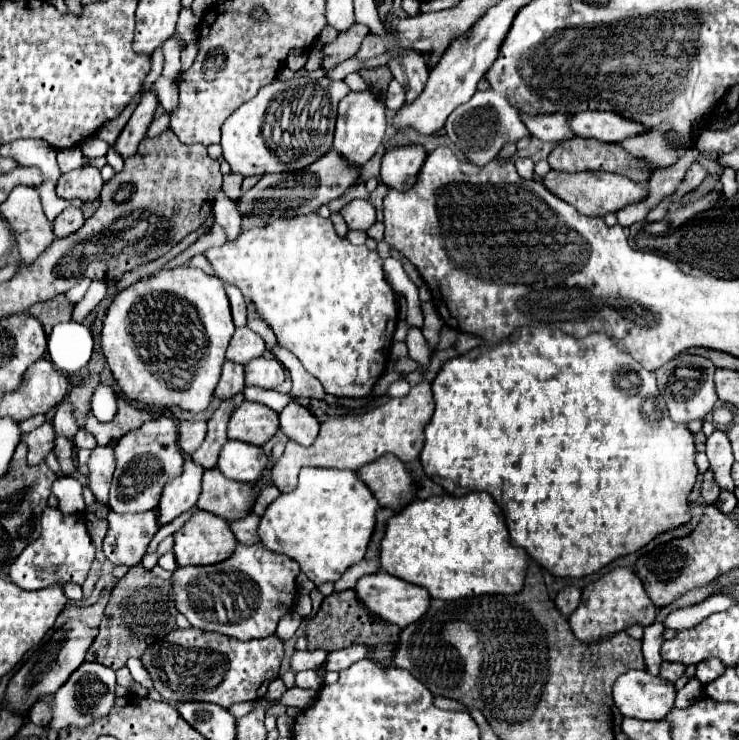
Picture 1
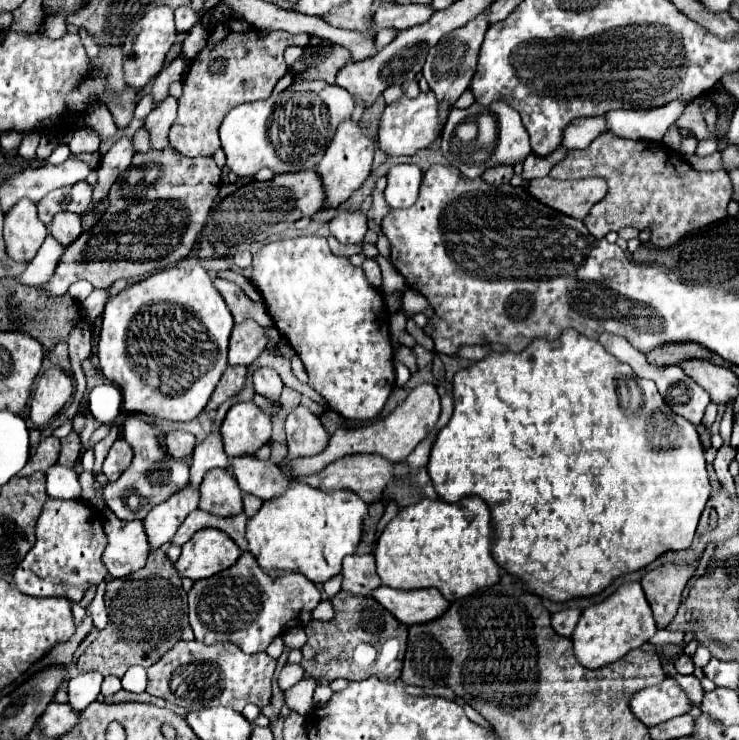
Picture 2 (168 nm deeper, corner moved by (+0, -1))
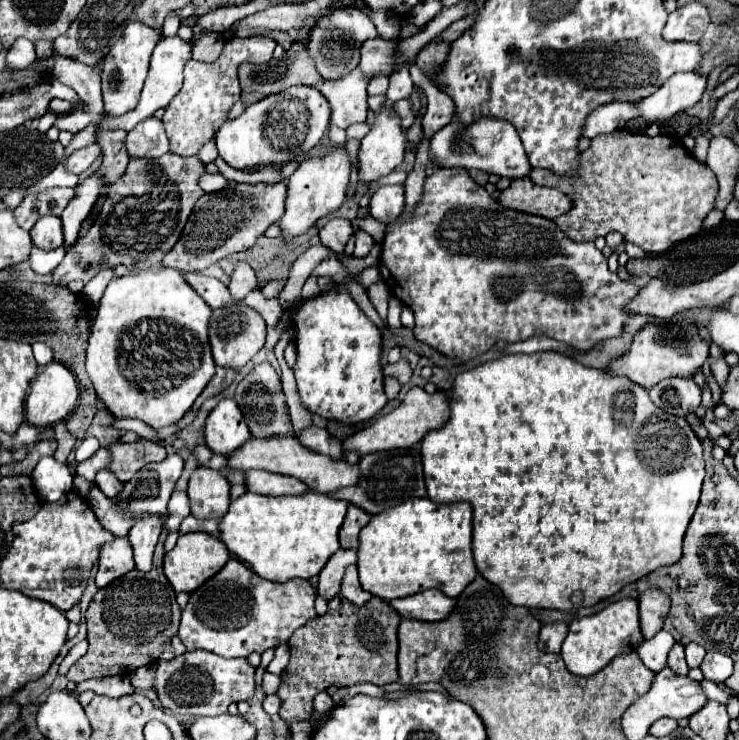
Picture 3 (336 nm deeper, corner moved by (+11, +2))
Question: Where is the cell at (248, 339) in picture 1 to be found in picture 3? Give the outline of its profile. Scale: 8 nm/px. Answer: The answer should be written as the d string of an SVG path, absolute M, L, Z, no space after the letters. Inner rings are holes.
M244 301L228 303L228 307L212 309L212 319L208 325L208 337L212 347L214 363L228 369L242 369L262 347L266 341L266 323L258 311L248 307Z

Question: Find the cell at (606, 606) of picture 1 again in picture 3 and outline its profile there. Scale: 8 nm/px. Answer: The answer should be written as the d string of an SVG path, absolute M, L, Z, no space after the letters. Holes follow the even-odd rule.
M622 599L618 603L608 605L604 611L600 611L596 615L572 621L560 655L566 663L566 669L572 675L590 677L590 675L602 671L604 665L608 665L614 657L636 651L642 641L644 639L642 639L642 631L640 631L640 623L638 623L638 601Z

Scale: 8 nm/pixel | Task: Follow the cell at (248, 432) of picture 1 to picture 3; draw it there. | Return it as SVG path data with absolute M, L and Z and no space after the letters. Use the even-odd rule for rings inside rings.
M222 399L208 415L204 425L206 447L212 453L230 455L250 439L250 431L244 423L240 409L234 399Z

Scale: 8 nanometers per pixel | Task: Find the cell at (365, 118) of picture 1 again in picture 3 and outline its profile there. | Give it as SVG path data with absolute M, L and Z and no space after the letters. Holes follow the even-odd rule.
M330 147L324 153L324 159L308 159L304 161L288 179L288 195L286 195L286 211L280 217L280 221L276 223L282 229L282 239L284 241L292 241L298 235L304 235L310 227L316 225L318 219L334 213L344 197L346 197L346 189L348 189L348 181L350 181L350 161L348 161L348 153L344 147Z

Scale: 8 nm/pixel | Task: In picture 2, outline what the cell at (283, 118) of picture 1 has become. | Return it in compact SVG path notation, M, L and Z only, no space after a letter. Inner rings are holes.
M323 80L293 82L287 90L273 94L267 100L237 106L225 116L221 130L219 130L221 148L227 154L227 166L237 176L253 176L261 168L269 168L277 174L313 170L321 162L331 138L335 136L339 122L345 120L347 116L351 116L353 108L355 108L355 102L347 90L343 90L341 86L335 86L335 84L327 84Z

